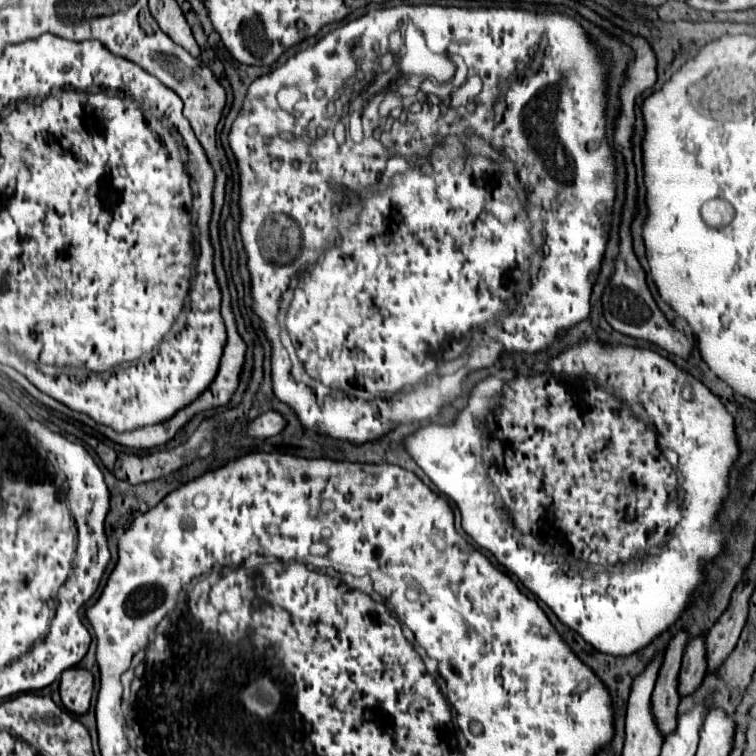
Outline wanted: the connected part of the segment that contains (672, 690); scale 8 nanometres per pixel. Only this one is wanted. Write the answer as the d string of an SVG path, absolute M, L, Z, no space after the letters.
M685 630L677 632L671 638L667 652L665 652L663 666L659 670L655 692L651 698L653 714L655 714L655 720L657 720L663 736L673 732L673 728L677 724L677 704L681 700L681 696L677 692L677 684L679 684L679 668L681 668L681 660L683 660L687 642L689 642L689 632L685 632Z

